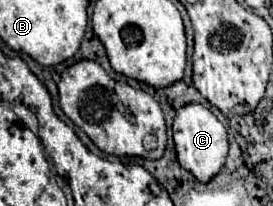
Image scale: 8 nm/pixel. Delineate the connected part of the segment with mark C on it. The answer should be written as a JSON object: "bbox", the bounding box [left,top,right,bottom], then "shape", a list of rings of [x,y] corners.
{"bbox":[174,103,228,183],"shape":[[[190,103],[182,107],[176,117],[174,117],[174,145],[176,145],[176,155],[178,161],[184,169],[188,169],[198,181],[208,183],[224,165],[226,155],[228,155],[228,133],[226,127],[216,119],[216,115],[198,103]]]}

